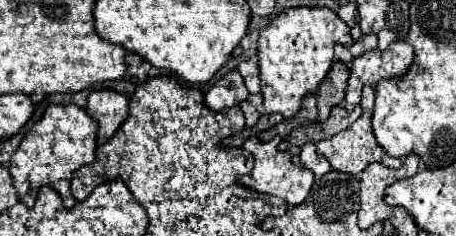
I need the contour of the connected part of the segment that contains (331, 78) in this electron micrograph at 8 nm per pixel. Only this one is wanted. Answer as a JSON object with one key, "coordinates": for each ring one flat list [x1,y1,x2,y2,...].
{"coordinates":[[334,63,324,85,320,85,316,99,318,99,318,121,324,123,332,111,332,107,342,105,346,93,346,81,350,77,350,69,344,63]]}

